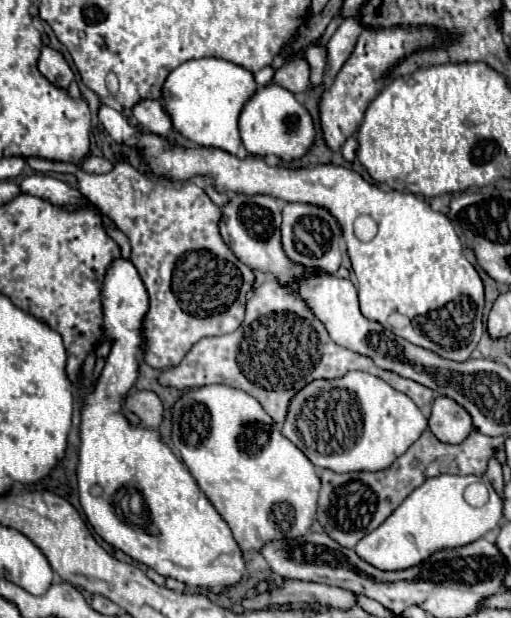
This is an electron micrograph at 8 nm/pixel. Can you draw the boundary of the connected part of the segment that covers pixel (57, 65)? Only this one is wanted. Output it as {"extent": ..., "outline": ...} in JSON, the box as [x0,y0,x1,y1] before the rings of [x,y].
{"extent":[39,46,73,90],"outline":[[[43,46],[41,50],[41,58],[39,58],[39,72],[57,88],[63,88],[67,90],[71,80],[73,80],[73,72],[71,68],[67,66],[65,58],[53,50],[53,48],[47,48]]]}

